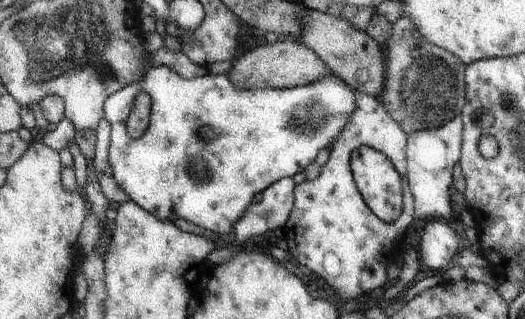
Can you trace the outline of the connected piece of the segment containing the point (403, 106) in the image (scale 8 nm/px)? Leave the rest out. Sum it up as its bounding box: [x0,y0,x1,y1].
[377,16,468,134]

